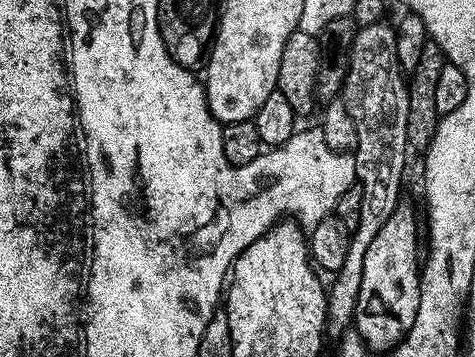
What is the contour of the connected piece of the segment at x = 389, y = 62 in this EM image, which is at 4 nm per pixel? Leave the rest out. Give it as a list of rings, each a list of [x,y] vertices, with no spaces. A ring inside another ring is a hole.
[[[381,21],[359,28],[354,37],[352,52],[348,58],[348,72],[342,98],[350,117],[354,117],[354,129],[358,129],[358,145],[354,152],[356,177],[362,185],[362,221],[350,241],[350,253],[342,269],[335,272],[336,284],[327,288],[329,336],[340,337],[353,326],[356,318],[356,302],[362,285],[362,261],[366,261],[366,249],[378,234],[378,229],[390,221],[390,213],[402,202],[400,182],[404,179],[404,158],[410,152],[408,142],[408,84],[406,72],[398,65],[398,41],[396,27]]]

